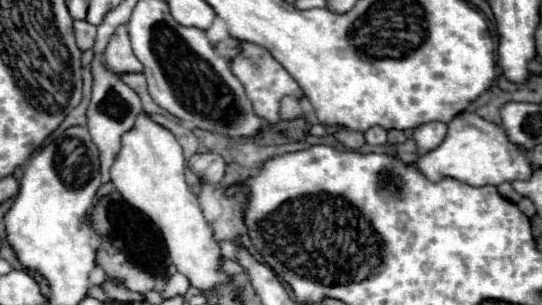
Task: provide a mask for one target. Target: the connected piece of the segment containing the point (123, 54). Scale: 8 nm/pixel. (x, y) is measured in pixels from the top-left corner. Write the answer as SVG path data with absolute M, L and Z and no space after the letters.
M125 25L117 27L117 31L111 35L107 49L105 49L105 63L115 73L123 73L123 71L139 73L139 71L143 71L141 61L133 55Z

